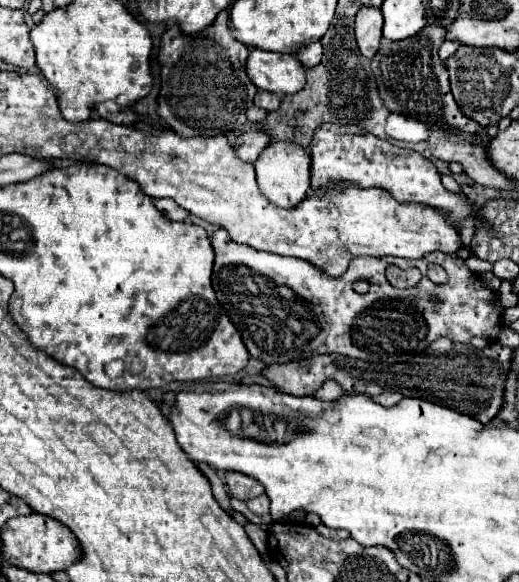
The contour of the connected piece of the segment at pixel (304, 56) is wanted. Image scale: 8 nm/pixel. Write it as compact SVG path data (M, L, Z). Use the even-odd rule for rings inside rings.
M313 42L313 44L307 44L303 46L299 52L297 52L297 58L299 62L305 66L305 68L313 68L321 62L321 56L323 56L323 46L321 42Z

